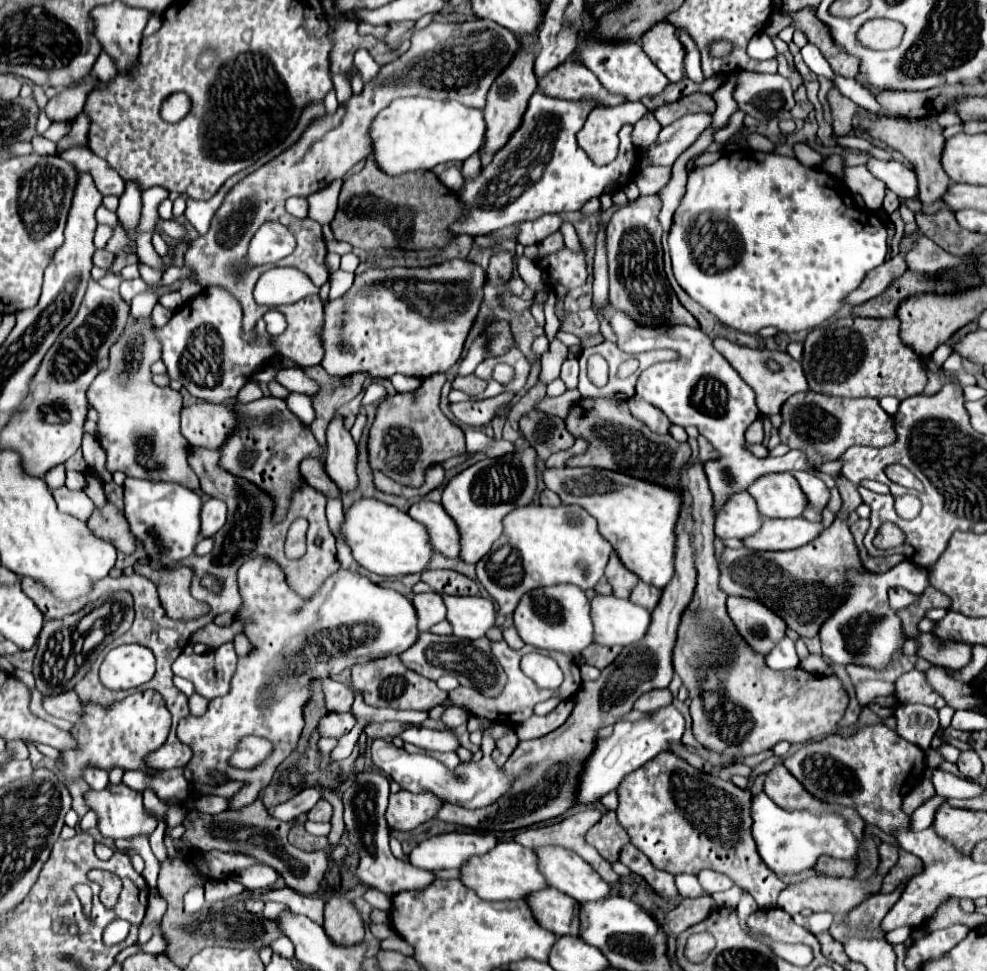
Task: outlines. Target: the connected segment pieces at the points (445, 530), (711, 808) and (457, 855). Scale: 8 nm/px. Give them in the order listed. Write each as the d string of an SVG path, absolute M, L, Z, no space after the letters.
M420 500L410 506L408 514L428 528L432 546L436 552L442 552L448 558L460 556L458 526L454 520L450 520L450 516L446 516L446 510L442 504L430 502L430 500Z
M664 752L654 760L646 762L646 766L630 772L618 786L618 822L630 834L632 844L648 856L654 868L670 872L670 874L698 874L700 870L716 870L726 874L734 884L744 888L760 908L774 906L774 892L782 892L788 884L784 884L760 858L756 850L756 842L750 834L752 830L752 794L748 790L740 790L730 780L722 780L714 774L698 770L690 766L686 760L678 758L672 752Z
M474 832L440 834L420 842L410 852L410 864L424 870L460 868L472 856L482 856L490 852L494 846L496 838L492 834L474 834Z

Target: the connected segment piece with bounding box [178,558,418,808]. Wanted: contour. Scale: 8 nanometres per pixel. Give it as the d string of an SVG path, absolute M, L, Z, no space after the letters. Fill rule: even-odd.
M254 558L240 566L238 588L242 596L242 608L236 618L244 622L244 634L252 642L254 650L246 658L238 658L238 668L232 676L230 692L226 696L210 700L208 710L202 718L186 716L178 724L178 738L194 750L194 756L188 764L188 768L194 772L194 782L210 784L210 770L222 770L228 780L246 782L246 786L238 794L234 794L230 808L242 808L244 804L254 802L258 792L266 784L270 784L278 766L296 750L300 732L304 728L302 706L310 696L310 680L320 676L334 676L358 662L384 658L388 654L402 654L418 640L418 618L414 604L396 590L372 584L366 576L360 576L354 570L334 572L316 592L316 596L312 596L310 600L302 600L290 590L290 586L286 584L286 576L276 562L268 558ZM244 736L266 738L272 742L274 748L264 762L254 766L254 770L238 770L230 766L230 754L238 750L238 742Z

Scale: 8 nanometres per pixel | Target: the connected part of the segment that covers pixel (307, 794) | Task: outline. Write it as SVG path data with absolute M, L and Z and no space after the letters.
M322 784L308 786L308 788L300 790L298 794L294 794L288 802L278 804L278 806L270 808L268 812L270 812L274 818L278 818L278 820L284 820L284 822L286 822L286 820L292 820L292 818L296 818L296 816L300 816L300 814L306 814L306 812L322 798L322 790L324 790Z

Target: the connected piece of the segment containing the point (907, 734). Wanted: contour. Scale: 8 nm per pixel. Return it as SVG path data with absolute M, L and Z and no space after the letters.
M902 704L896 708L894 718L898 720L896 732L908 742L926 750L936 730L940 728L938 710L924 704Z

